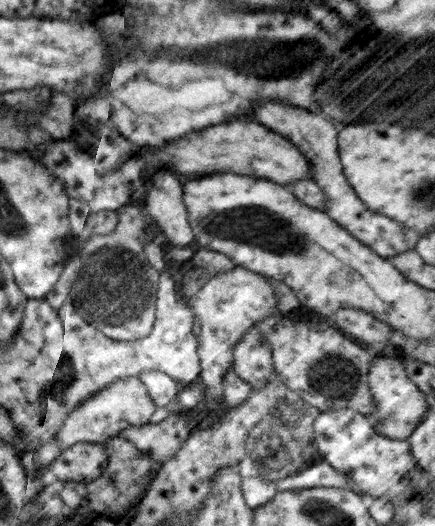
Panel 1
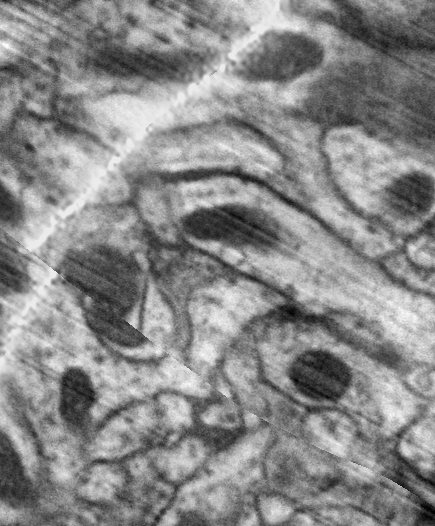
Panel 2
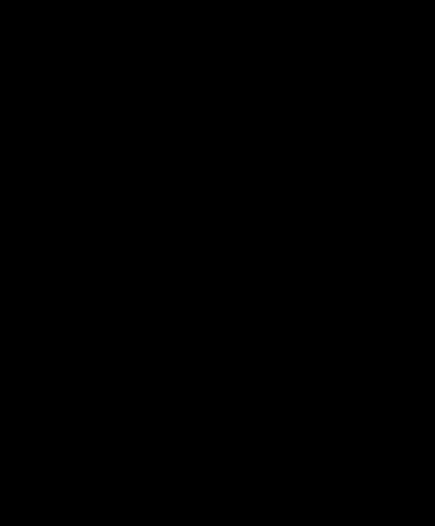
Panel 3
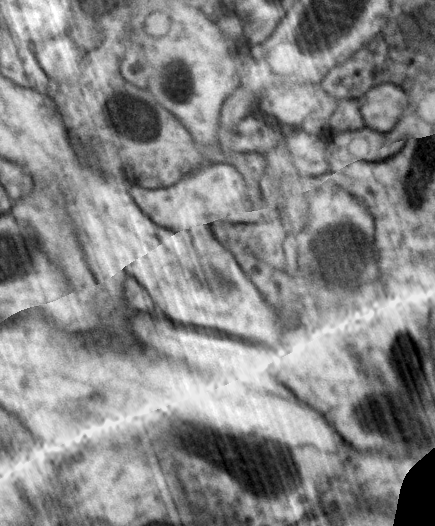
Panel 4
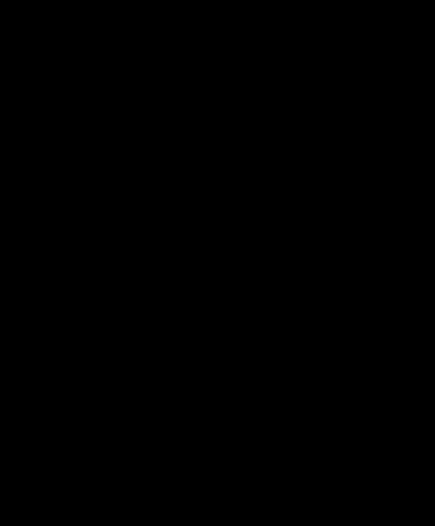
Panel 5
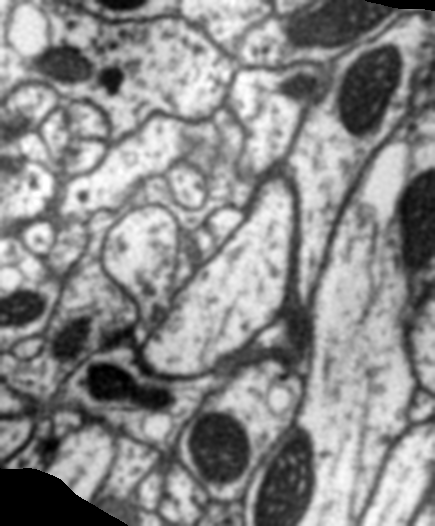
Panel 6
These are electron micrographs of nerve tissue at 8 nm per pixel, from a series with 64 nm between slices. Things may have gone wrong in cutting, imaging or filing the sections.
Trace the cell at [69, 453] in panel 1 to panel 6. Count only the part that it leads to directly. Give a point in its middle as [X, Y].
[28, 104]

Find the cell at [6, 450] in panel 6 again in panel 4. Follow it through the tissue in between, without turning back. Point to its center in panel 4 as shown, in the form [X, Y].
[60, 56]

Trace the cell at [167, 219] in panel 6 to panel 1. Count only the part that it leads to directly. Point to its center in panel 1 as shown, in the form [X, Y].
[230, 303]

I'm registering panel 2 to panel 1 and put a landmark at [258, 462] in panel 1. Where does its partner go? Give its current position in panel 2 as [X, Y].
[274, 482]

